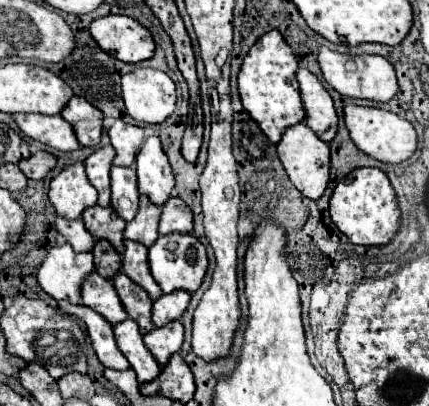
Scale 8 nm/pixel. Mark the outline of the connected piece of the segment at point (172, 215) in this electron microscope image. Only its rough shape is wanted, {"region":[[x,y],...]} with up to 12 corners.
{"region":[[179,197],[161,207],[159,235],[191,233],[191,209]]}

